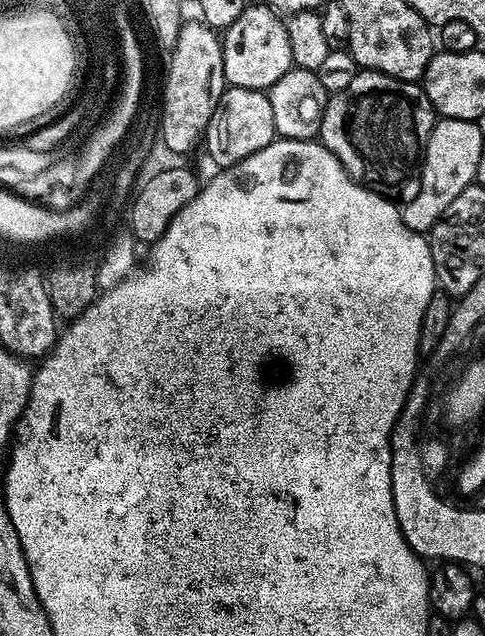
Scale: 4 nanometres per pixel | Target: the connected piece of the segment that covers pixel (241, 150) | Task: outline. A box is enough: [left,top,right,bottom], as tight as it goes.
[204,86,276,169]

